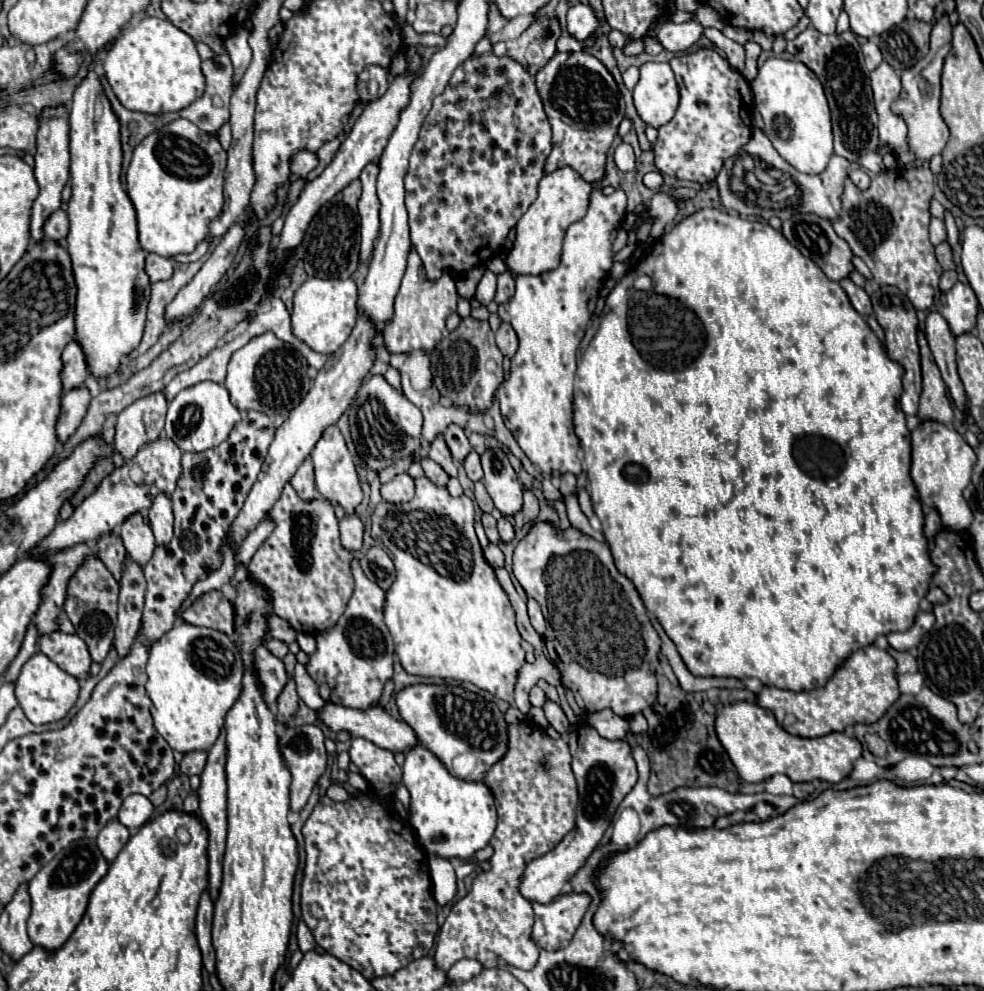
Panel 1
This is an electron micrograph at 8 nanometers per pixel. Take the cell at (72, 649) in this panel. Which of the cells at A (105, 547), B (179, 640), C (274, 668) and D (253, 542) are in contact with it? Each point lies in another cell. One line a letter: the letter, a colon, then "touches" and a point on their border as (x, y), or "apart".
A: apart
B: apart
C: apart
D: apart

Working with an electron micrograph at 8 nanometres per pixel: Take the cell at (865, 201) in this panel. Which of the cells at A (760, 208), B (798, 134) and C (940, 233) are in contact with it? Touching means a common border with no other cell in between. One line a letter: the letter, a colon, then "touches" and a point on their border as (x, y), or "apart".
A: touches (841, 201)
B: apart
C: touches (929, 235)

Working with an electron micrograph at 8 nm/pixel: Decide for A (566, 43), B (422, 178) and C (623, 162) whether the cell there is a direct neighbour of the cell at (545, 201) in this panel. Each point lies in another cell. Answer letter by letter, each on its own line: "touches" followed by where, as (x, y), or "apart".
A: apart
B: touches (532, 202)
C: apart

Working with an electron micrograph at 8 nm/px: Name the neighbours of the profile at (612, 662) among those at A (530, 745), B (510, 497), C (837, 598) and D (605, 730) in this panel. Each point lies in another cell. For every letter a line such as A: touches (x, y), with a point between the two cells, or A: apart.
A: apart
B: apart
C: touches (628, 579)
D: touches (611, 710)

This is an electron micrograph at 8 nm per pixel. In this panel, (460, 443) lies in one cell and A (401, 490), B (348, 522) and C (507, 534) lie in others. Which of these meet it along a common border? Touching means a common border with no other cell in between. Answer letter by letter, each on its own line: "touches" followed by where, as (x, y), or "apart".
A: apart
B: apart
C: apart

